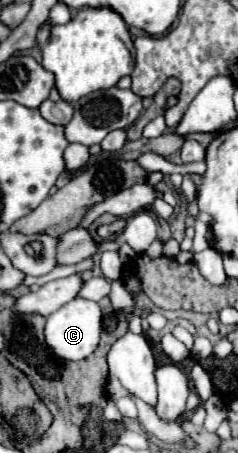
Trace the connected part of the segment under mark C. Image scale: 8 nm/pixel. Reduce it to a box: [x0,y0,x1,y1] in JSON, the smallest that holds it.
[45,299,101,361]

